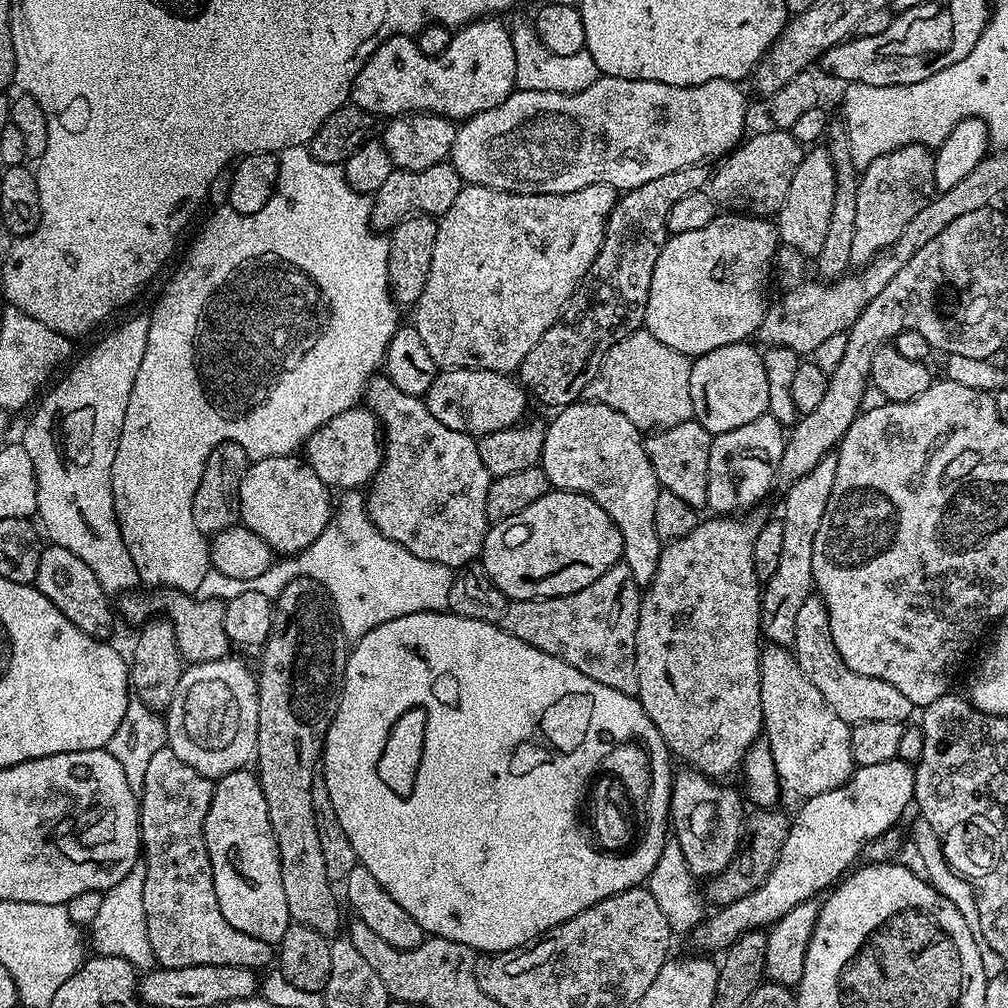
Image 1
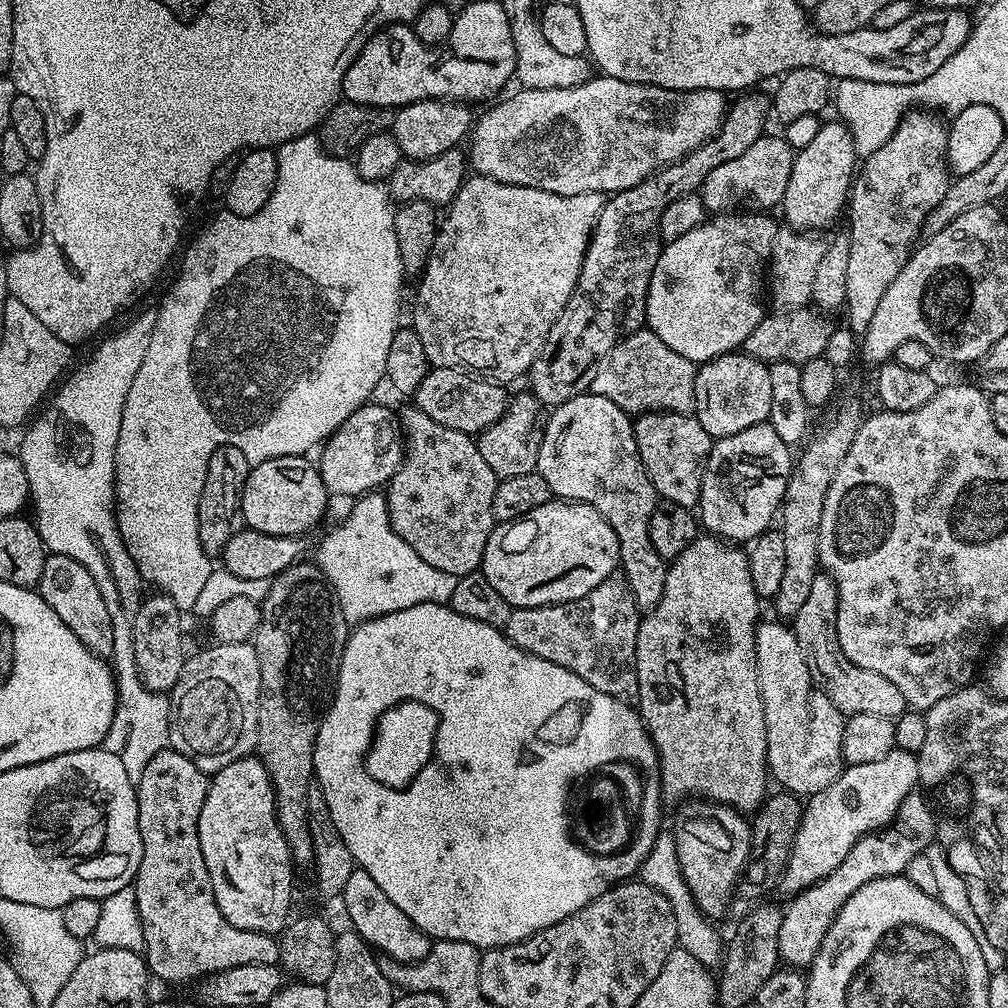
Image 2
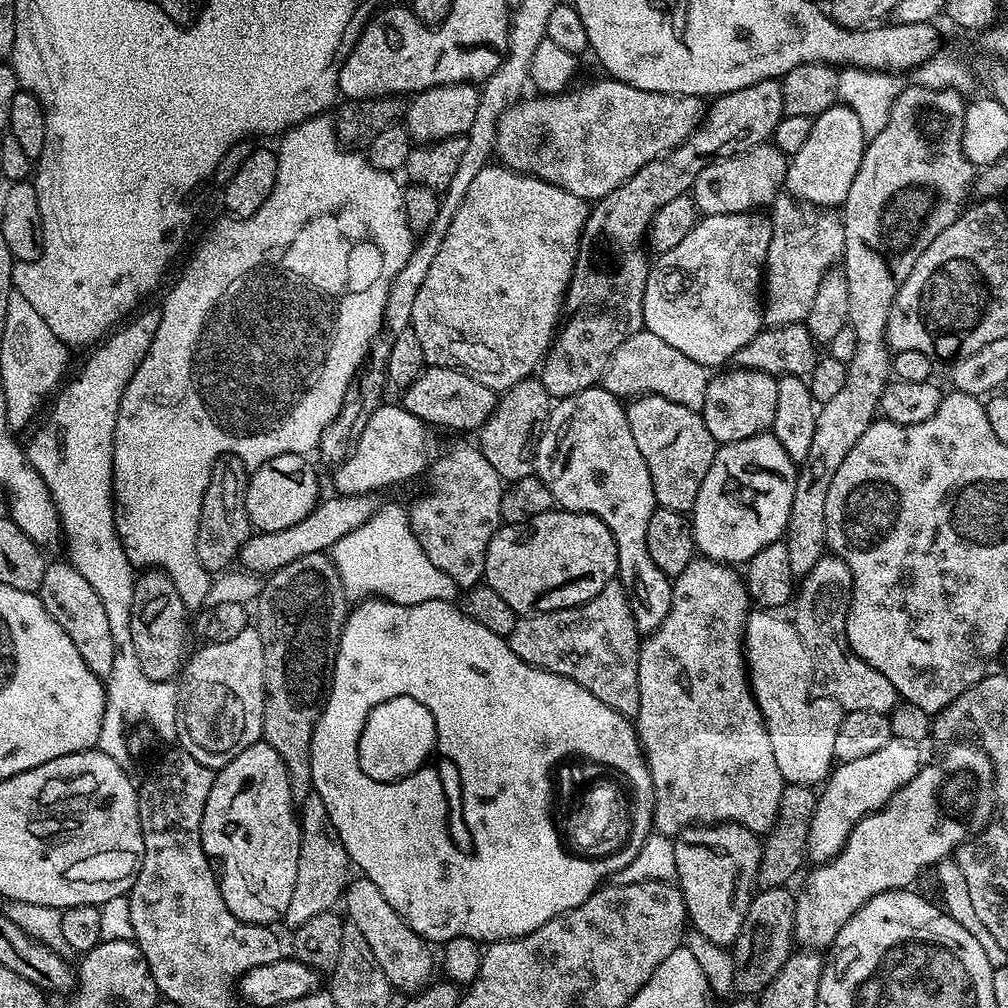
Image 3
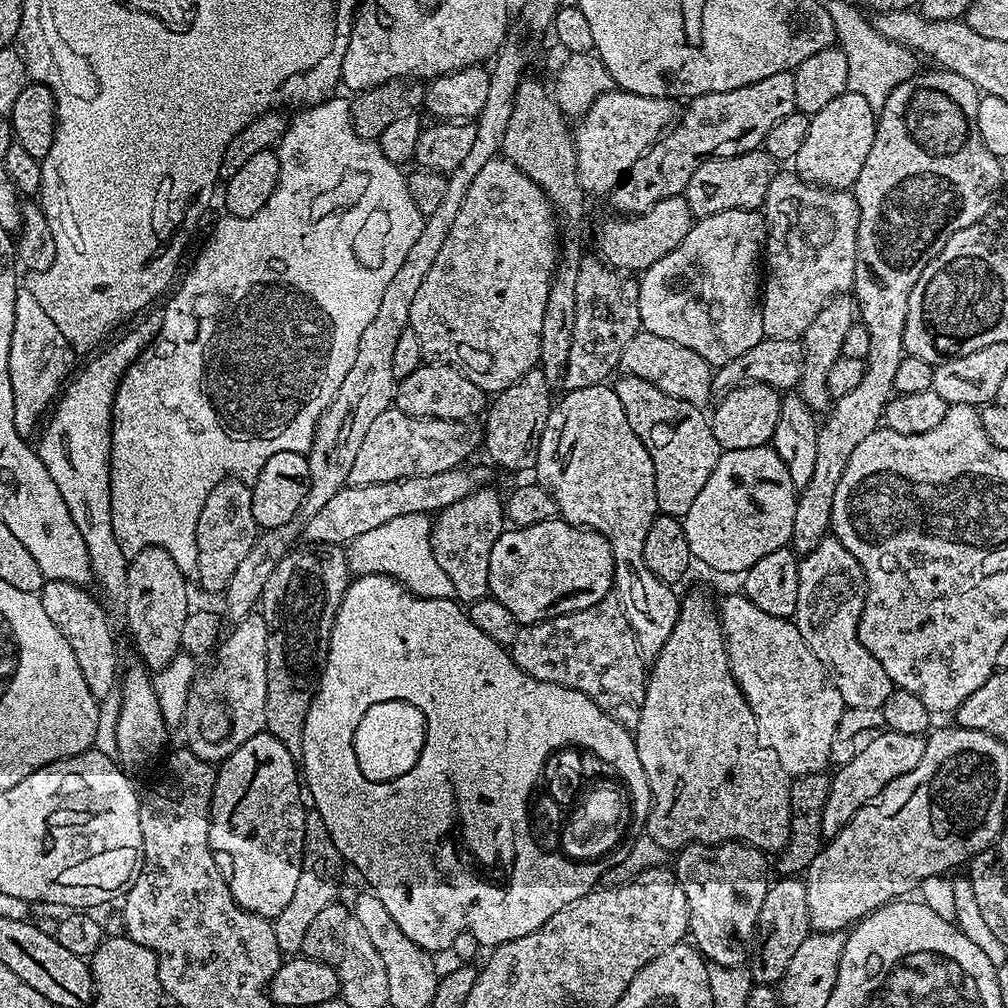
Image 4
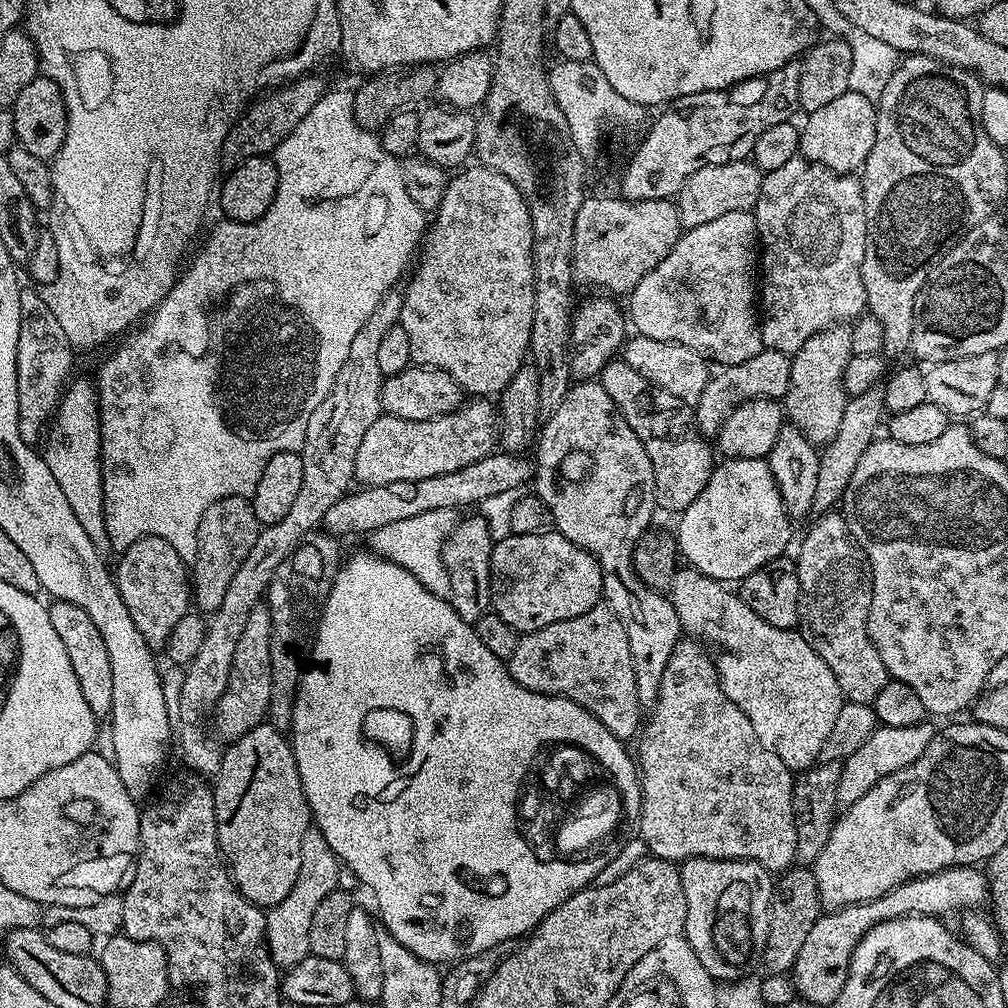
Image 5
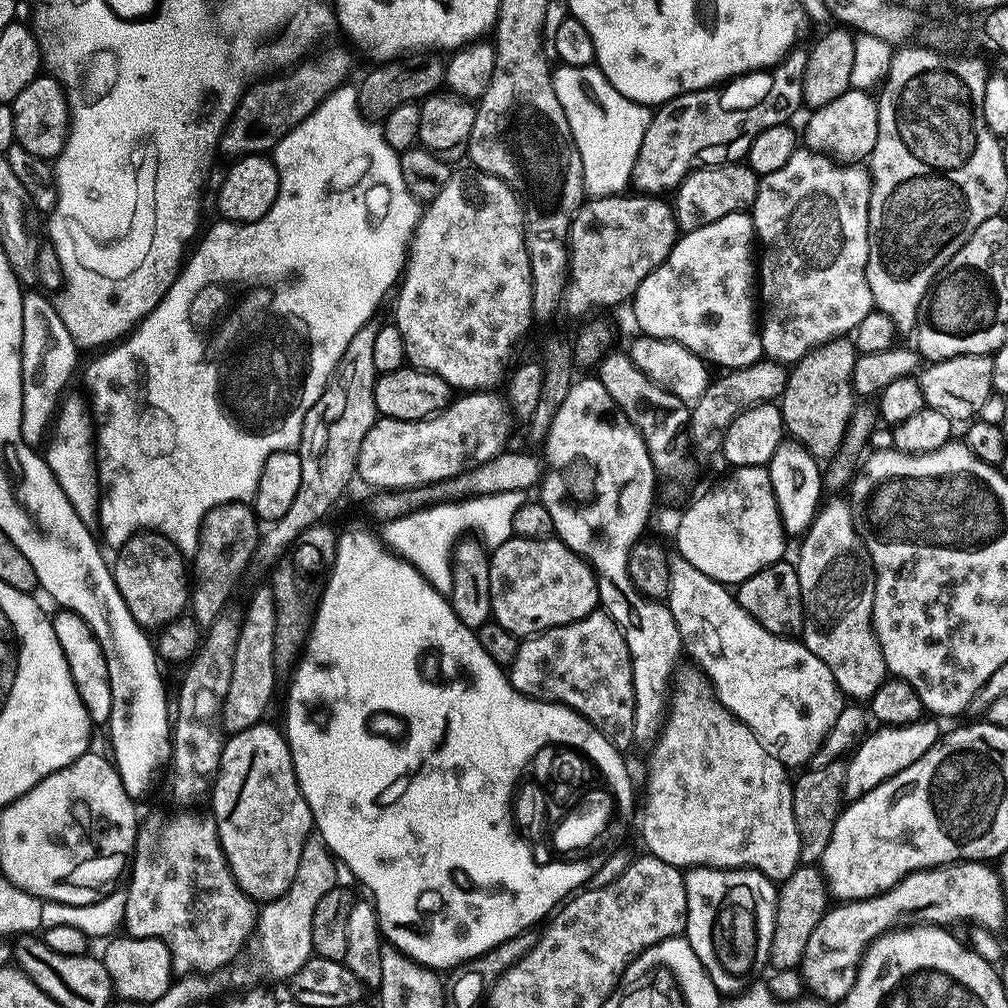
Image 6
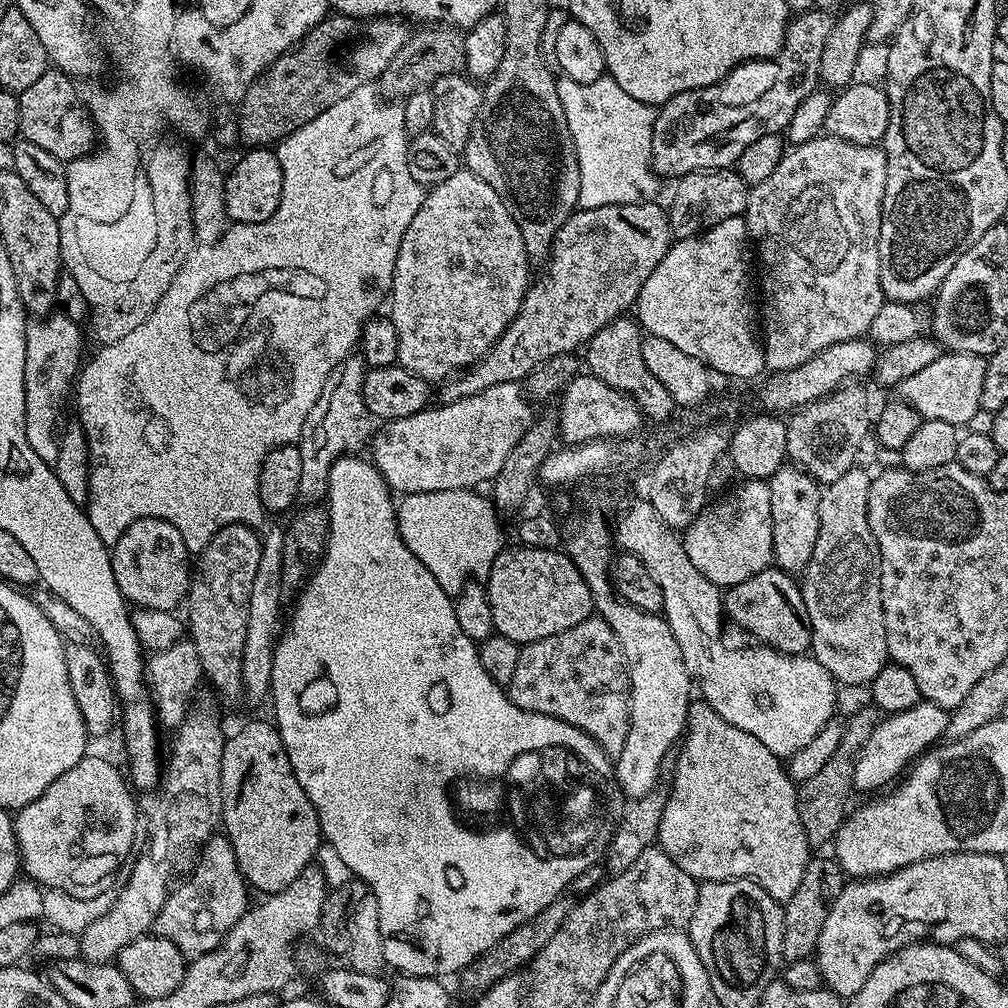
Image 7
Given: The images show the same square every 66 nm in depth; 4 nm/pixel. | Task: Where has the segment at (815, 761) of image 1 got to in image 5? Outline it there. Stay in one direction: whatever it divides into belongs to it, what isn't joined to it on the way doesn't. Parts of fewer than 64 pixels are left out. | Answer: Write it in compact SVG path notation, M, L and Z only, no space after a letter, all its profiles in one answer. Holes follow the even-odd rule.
M677 567L670 599L683 631L688 634L701 632L704 635L703 643L710 649L726 698L730 698L730 702L734 702L738 710L750 718L750 726L754 726L754 734L758 734L762 746L778 754L788 768L803 770L813 767L820 760L820 751L822 746L826 746L826 738L830 738L830 730L834 730L834 722L838 722L838 710L842 710L846 702L838 682L830 666L826 666L826 662L814 654L799 631L770 626L770 622L758 618L758 614L746 606L743 598L728 588L731 587L727 583L704 576L697 568Z

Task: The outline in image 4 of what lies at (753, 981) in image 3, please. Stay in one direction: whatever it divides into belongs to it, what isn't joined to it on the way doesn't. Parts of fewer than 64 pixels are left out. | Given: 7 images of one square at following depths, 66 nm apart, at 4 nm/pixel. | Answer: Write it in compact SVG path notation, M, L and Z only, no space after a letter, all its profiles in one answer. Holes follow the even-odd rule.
M776 878L769 883L756 923L759 935L764 935L764 941L755 945L750 956L750 971L755 983L775 985L784 977L786 966L790 966L790 958L794 958L798 946L802 946L809 934L809 918L810 910L806 906L806 886L803 879Z

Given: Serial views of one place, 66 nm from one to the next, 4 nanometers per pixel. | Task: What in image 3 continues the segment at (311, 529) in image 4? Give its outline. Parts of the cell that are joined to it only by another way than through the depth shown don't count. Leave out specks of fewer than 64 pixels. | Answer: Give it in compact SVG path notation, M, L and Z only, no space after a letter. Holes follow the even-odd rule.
M332 494L332 497L321 499L315 510L306 518L302 518L302 522L298 522L294 526L290 526L281 532L256 532L249 535L248 540L240 547L238 564L243 571L249 574L271 574L276 572L282 566L290 566L290 562L302 558L306 554L314 554L315 552L328 552L333 548L339 540L343 540L346 534L350 534L350 530L354 530L358 526L362 526L362 522L367 520L378 507L378 501L375 495L367 496L341 496Z

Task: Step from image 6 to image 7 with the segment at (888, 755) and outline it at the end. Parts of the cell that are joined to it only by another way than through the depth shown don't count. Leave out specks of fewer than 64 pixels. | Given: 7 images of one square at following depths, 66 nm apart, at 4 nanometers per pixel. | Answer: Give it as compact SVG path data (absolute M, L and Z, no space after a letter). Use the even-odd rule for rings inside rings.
M921 699L919 704L910 706L908 710L885 715L874 730L874 734L870 734L858 758L858 766L854 766L853 789L857 793L872 791L875 793L877 790L885 789L882 787L886 784L891 785L913 761L923 756L947 733L949 715L949 709L926 699Z

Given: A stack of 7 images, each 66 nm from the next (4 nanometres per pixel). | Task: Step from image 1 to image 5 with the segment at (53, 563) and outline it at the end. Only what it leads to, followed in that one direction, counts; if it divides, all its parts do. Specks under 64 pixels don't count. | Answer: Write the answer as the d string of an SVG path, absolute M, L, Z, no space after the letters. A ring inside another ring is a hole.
M53 599L51 603L47 605L50 626L54 626L58 638L62 638L62 646L66 646L66 655L70 657L70 666L74 666L74 678L78 678L78 687L82 689L82 698L86 698L86 706L90 706L97 718L111 717L114 673L110 671L110 654L106 654L106 642L102 642L98 626L90 622L90 614L86 614L75 599Z

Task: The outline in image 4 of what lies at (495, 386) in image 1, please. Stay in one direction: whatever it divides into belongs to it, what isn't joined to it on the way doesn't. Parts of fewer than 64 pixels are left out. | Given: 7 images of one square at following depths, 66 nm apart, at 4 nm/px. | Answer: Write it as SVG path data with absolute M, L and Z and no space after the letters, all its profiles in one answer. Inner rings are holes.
M421 363L414 374L406 374L394 388L394 406L399 412L417 416L423 420L471 421L471 416L479 417L486 408L486 394L470 378L466 378L458 368L449 364Z

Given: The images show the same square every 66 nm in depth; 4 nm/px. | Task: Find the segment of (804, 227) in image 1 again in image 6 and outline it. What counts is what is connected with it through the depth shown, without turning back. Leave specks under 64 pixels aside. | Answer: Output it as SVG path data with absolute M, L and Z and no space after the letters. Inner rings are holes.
M849 90L846 94L838 94L834 102L826 102L826 106L815 109L811 113L804 132L802 128L802 140L807 147L814 152L833 154L842 162L860 162L871 157L874 150L874 142L878 142L878 106L877 97L864 90Z

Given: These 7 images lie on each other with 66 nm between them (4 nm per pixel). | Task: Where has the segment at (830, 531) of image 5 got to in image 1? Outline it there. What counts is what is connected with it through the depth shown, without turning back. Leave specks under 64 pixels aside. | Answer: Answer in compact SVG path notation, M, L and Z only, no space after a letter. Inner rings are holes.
M813 594L802 602L798 610L798 619L794 626L794 642L791 647L798 666L818 686L818 694L826 698L830 710L838 714L848 725L861 724L862 722L904 722L907 716L914 712L914 706L898 686L890 682L882 682L882 678L870 678L866 674L858 674L842 662L842 654L834 646L834 638L830 634L830 618L826 610L826 602Z

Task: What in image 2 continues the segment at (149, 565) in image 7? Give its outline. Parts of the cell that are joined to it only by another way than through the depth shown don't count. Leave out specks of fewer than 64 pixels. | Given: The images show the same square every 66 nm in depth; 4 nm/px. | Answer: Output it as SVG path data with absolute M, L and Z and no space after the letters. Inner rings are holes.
M163 594L145 595L141 599L140 607L132 615L132 633L134 634L134 662L138 666L138 674L144 685L155 692L171 693L178 682L178 674L182 674L182 666L186 659L184 652L184 628L180 625L182 613L180 607L170 597Z

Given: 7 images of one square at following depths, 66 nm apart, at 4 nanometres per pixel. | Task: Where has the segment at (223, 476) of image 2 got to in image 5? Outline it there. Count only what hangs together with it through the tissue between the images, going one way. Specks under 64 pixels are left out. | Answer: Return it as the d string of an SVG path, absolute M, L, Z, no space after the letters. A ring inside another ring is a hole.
M227 496L211 504L202 514L196 535L196 561L190 566L190 592L195 607L201 613L211 614L218 606L222 606L222 598L226 598L226 590L230 587L234 574L238 574L238 566L246 562L246 554L250 554L254 542L258 542L261 527L252 509L251 499L247 496Z

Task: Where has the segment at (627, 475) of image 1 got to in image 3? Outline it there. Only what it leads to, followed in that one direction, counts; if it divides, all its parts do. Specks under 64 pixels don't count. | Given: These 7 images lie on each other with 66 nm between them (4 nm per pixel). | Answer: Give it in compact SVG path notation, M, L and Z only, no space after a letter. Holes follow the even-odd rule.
M602 386L587 388L573 396L563 397L548 415L548 424L536 447L535 475L539 476L546 490L550 490L553 501L563 511L585 512L606 522L618 546L618 579L628 595L636 630L641 634L655 630L670 612L672 580L662 574L658 566L654 566L650 550L646 550L646 529L650 514L654 514L658 505L654 498L654 486L650 482L650 470L646 470L646 458L642 458L642 453L634 442L634 434L630 434L625 405Z

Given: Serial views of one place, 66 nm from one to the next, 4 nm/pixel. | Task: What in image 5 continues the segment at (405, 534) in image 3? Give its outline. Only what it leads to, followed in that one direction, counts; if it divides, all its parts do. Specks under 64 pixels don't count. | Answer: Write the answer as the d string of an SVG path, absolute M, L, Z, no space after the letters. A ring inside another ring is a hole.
M439 508L426 514L414 514L414 518L402 518L402 522L390 522L390 526L382 526L370 533L371 551L414 574L414 578L418 578L430 594L447 598L450 594L450 574L446 574L440 546L454 527L452 516L449 509Z

